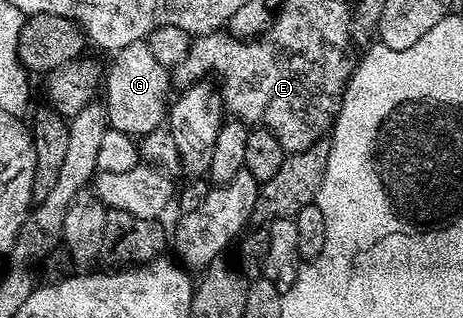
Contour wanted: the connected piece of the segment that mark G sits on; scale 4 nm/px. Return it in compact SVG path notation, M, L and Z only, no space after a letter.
M145 40L131 42L130 45L126 45L120 51L115 52L111 59L112 63L109 69L108 67L106 69L102 87L102 93L104 91L106 95L104 108L109 127L118 129L120 132L126 132L133 137L143 137L152 131L159 130L163 126L168 113L167 105L170 101L168 91L172 89L172 77L169 68L158 62Z

